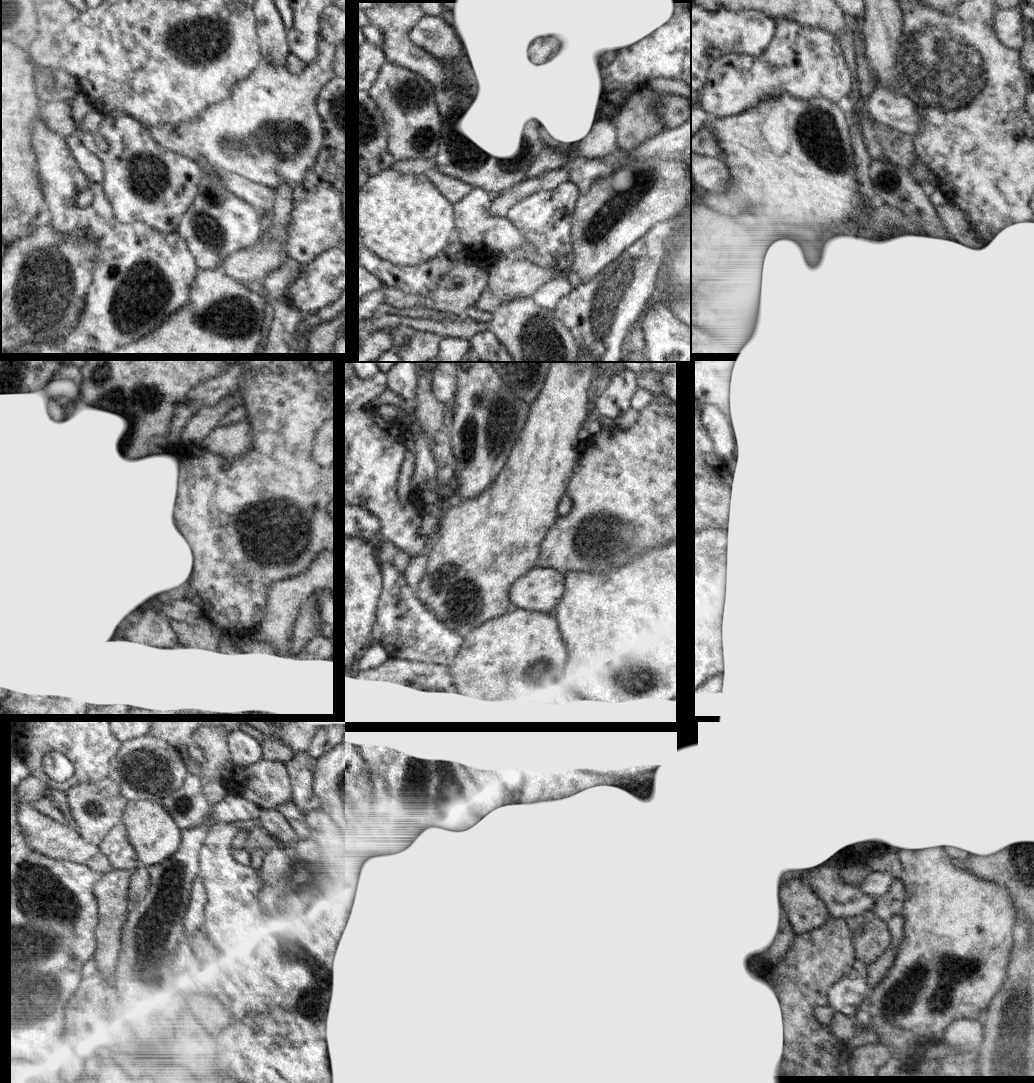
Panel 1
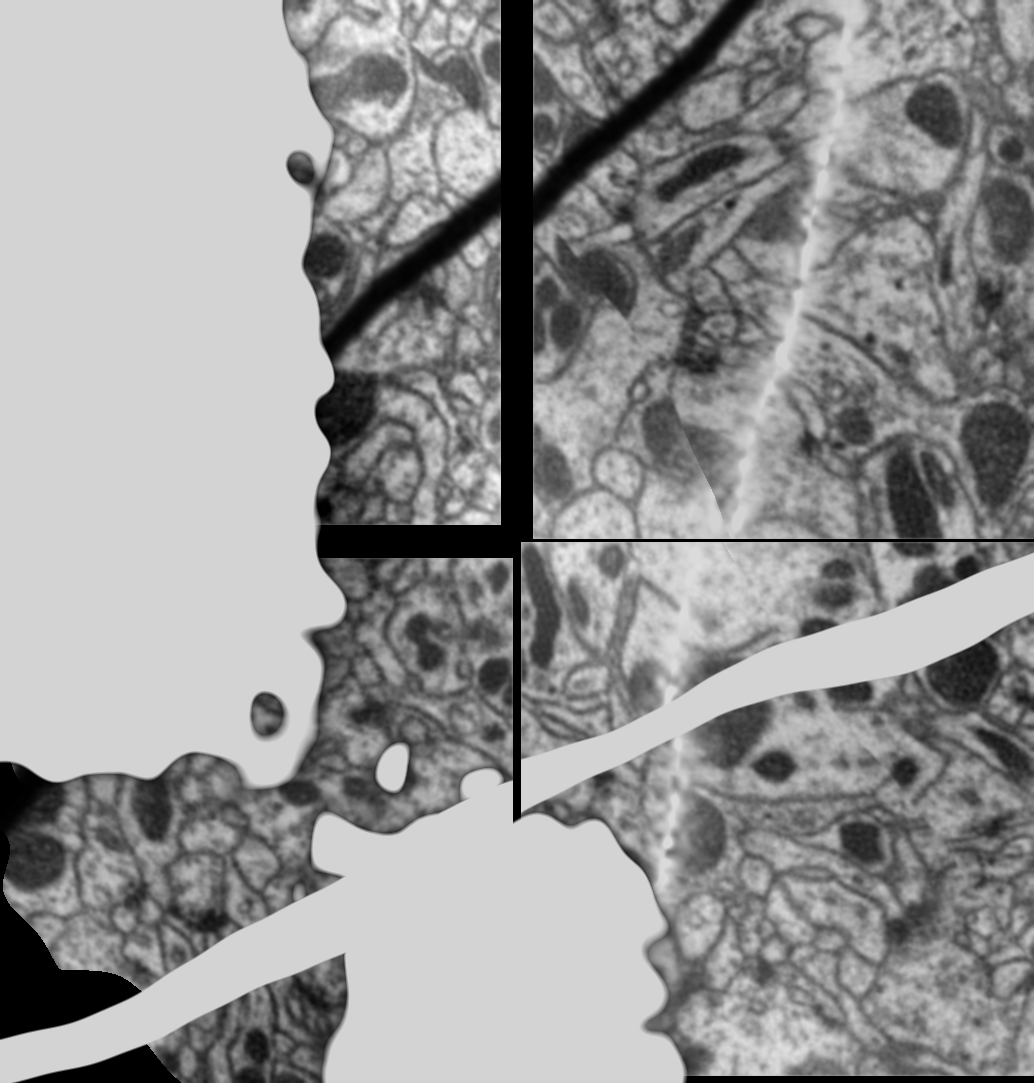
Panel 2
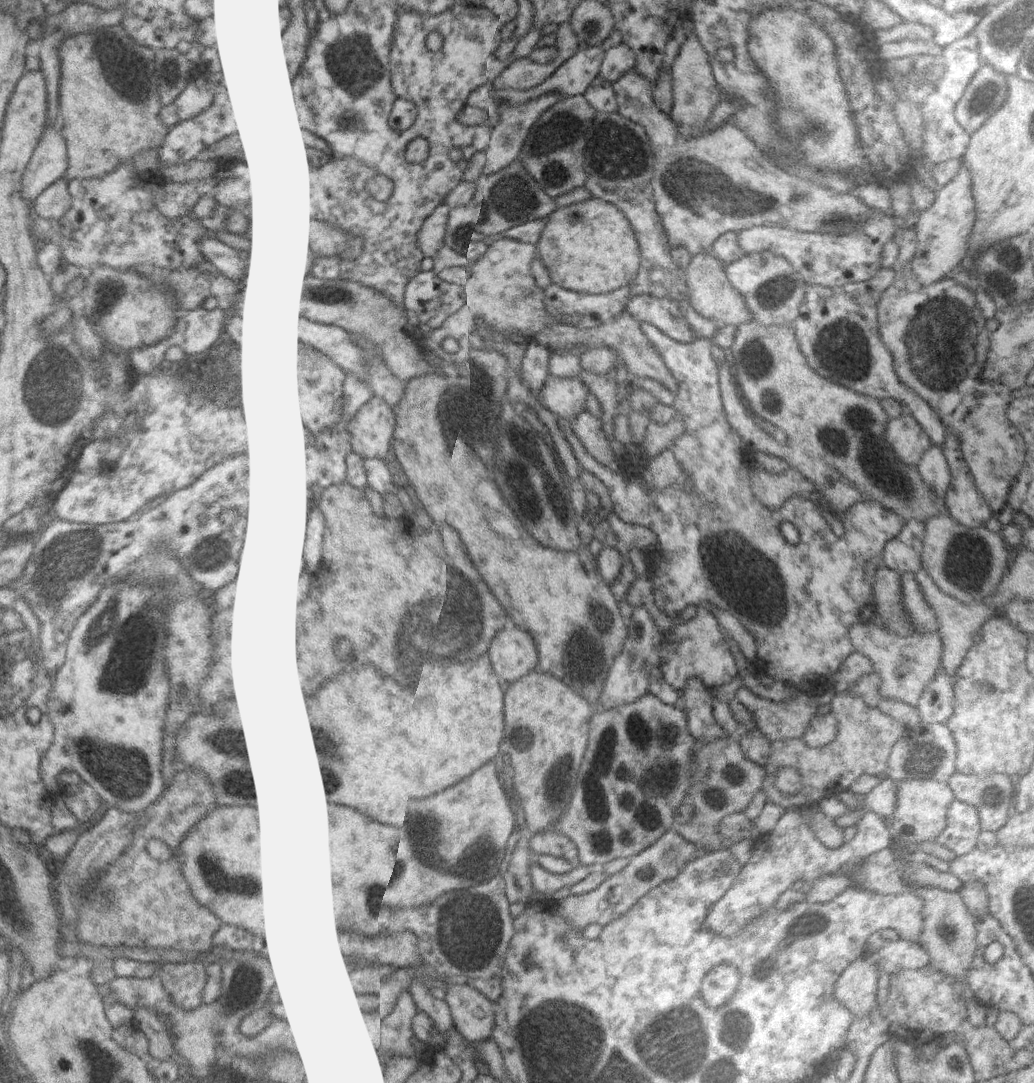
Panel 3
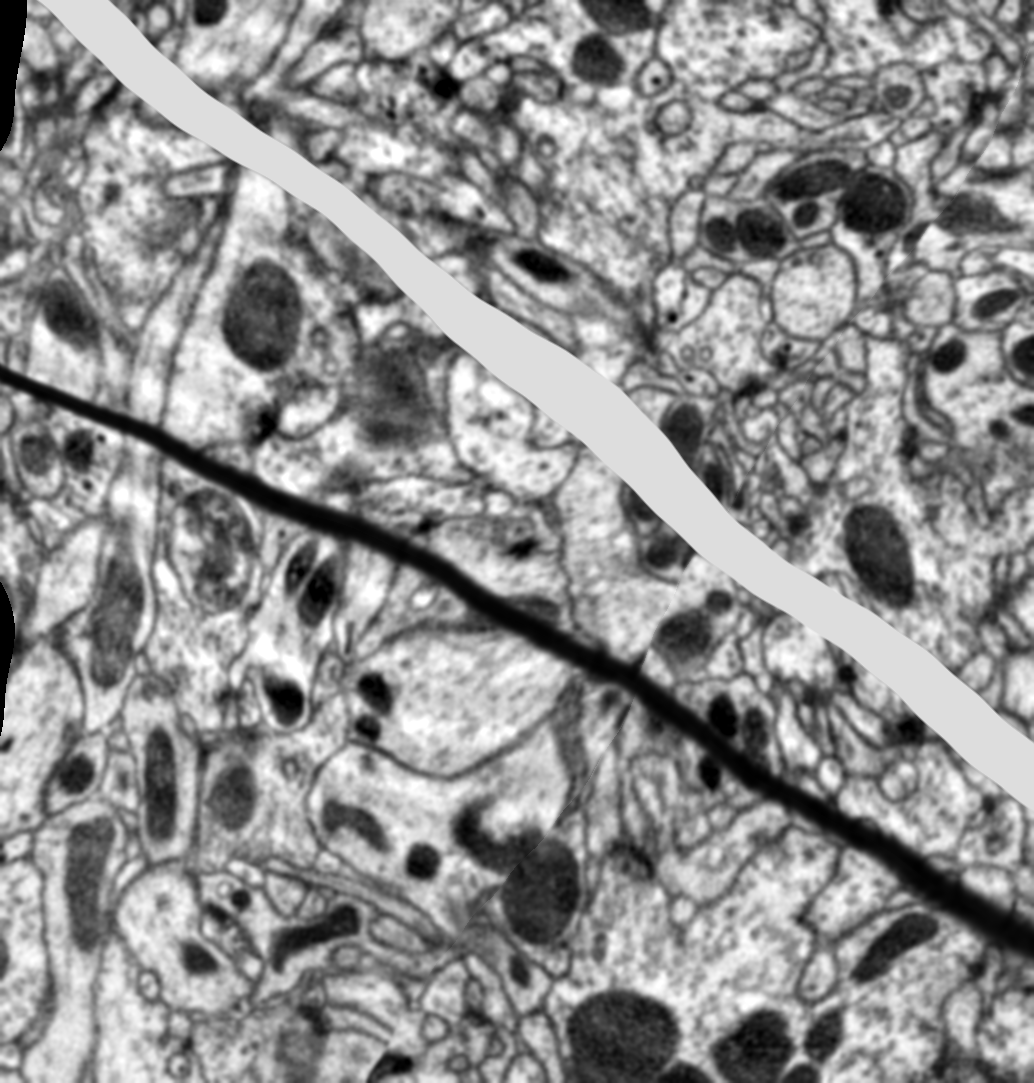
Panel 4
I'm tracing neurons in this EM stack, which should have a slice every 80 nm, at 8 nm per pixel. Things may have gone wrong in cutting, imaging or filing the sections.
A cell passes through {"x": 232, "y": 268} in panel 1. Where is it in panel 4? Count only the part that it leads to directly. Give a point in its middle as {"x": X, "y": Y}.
{"x": 929, "y": 304}

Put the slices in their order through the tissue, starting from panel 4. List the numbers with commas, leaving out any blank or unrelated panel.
4, 3, 2, 1

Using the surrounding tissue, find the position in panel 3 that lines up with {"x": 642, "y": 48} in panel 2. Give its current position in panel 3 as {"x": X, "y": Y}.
{"x": 433, "y": 141}

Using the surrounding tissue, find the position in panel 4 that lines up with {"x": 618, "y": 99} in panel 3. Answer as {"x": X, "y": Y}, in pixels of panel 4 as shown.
{"x": 896, "y": 162}

